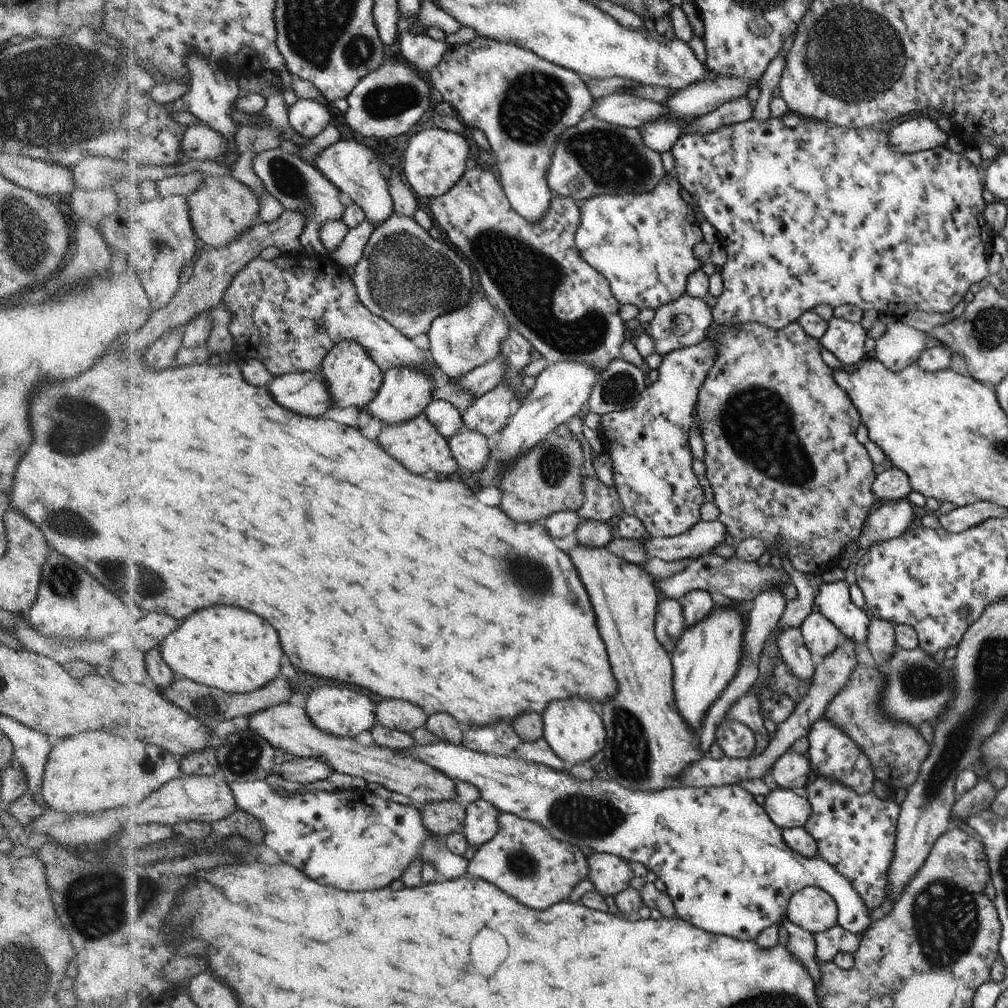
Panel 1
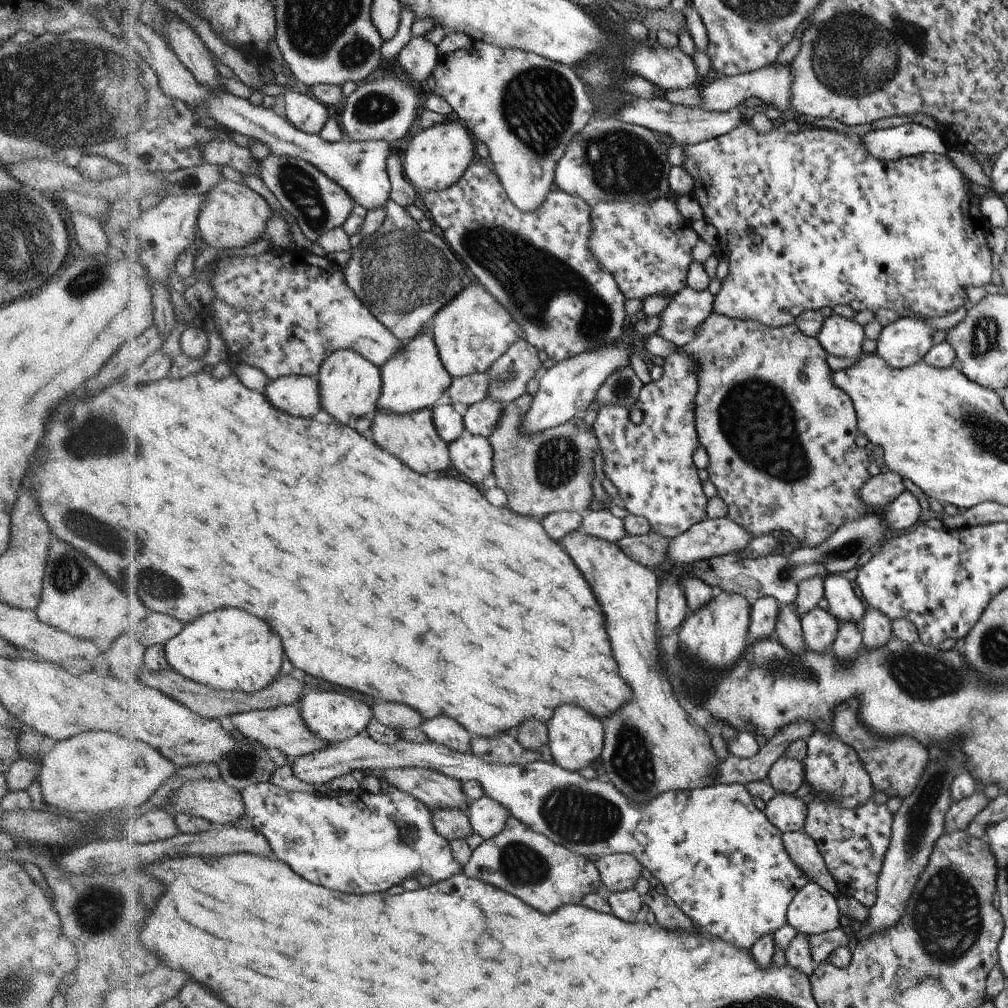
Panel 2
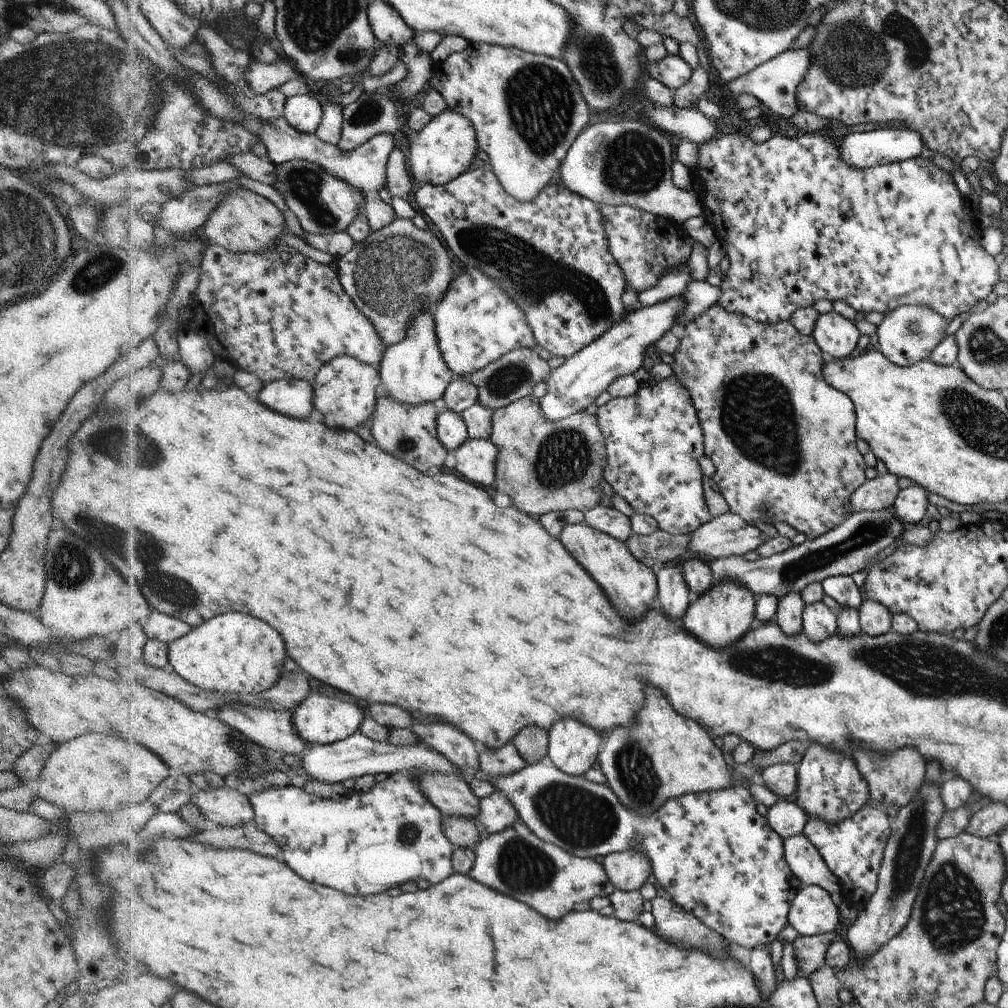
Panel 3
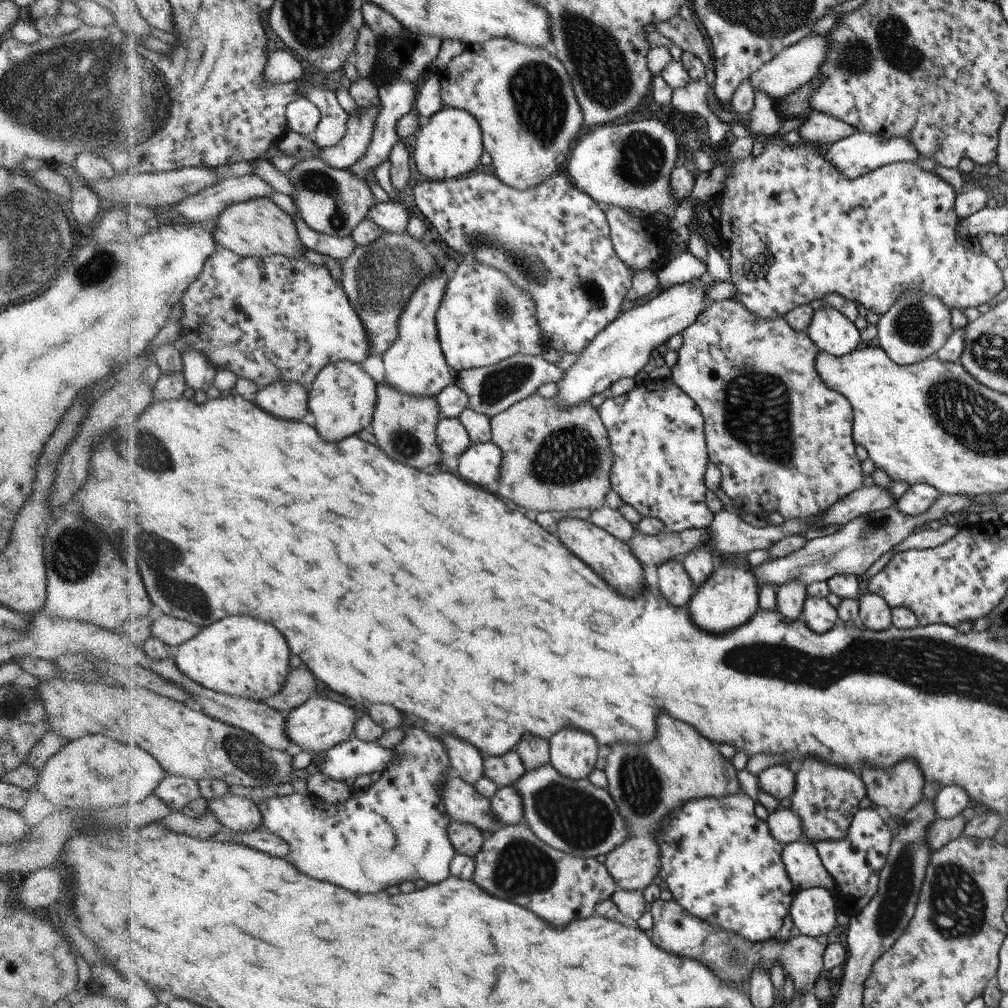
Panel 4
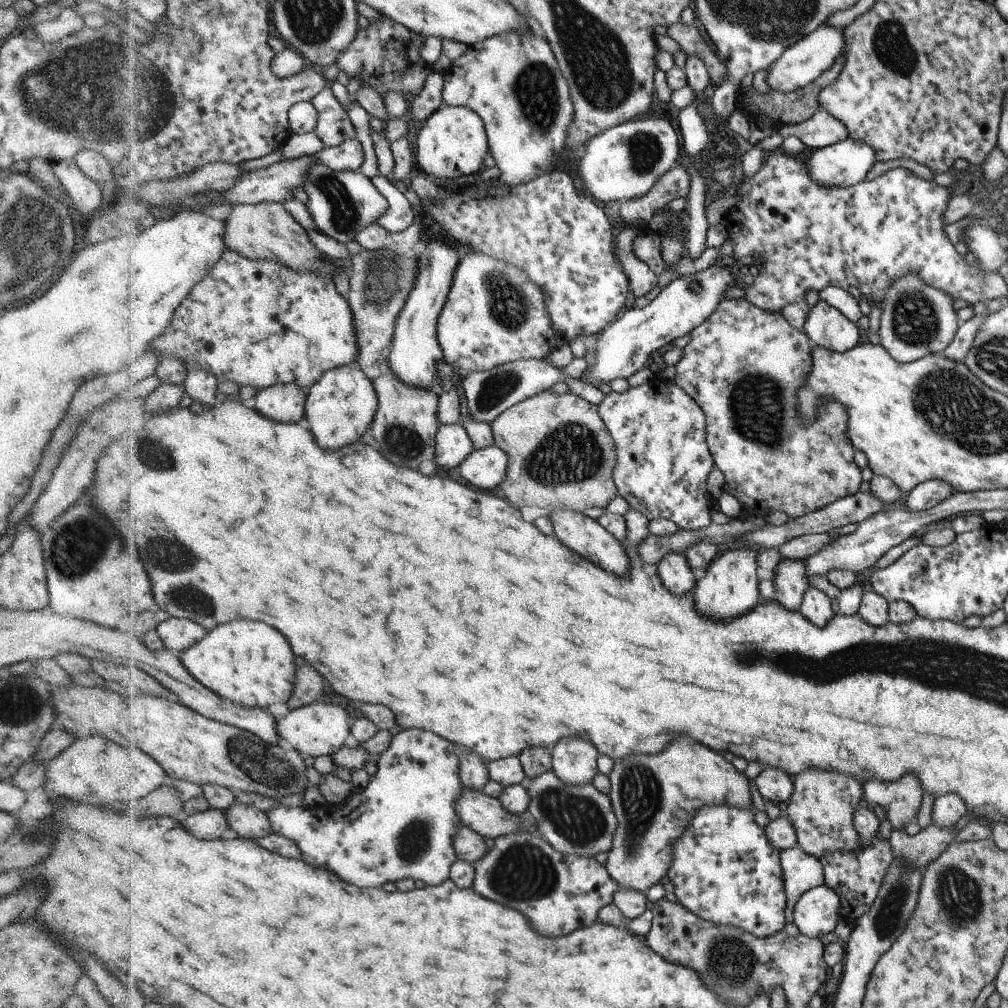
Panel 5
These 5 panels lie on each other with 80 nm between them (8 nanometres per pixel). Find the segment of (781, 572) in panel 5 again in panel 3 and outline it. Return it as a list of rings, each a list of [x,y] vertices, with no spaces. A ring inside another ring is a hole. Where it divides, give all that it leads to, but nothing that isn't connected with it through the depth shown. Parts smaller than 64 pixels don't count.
[[[797,592],[788,593],[778,599],[774,620],[787,635],[797,635],[804,630],[805,605],[801,593]]]

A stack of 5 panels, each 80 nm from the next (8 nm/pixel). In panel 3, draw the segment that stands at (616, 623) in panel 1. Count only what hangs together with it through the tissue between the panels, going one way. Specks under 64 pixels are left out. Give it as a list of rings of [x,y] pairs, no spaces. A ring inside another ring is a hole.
[[[588,523],[567,524],[560,533],[562,544],[570,550],[570,554],[590,573],[602,588],[606,588],[606,596],[614,600],[614,606],[624,618],[642,618],[656,594],[656,579],[654,572],[645,564],[640,564],[630,550],[628,544],[592,528]],[[646,688],[646,704],[638,712],[638,726],[616,728],[606,734],[599,763],[607,784],[624,806],[644,817],[667,800],[690,793],[707,793],[734,786],[735,776],[708,732],[676,714],[658,688]]]

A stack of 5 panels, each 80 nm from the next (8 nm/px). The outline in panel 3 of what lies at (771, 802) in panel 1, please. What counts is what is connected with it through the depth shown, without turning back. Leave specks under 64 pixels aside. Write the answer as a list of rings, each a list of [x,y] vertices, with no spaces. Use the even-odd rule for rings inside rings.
[[[793,798],[780,799],[776,805],[768,809],[766,817],[783,840],[804,832],[806,823],[809,822],[805,810],[798,806]]]

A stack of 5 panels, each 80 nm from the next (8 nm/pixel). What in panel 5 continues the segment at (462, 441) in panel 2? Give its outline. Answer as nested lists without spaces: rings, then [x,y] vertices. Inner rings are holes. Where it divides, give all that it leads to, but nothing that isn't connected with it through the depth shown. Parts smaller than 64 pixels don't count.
[[[496,444],[485,449],[474,450],[461,464],[461,475],[470,484],[495,493],[508,474],[508,454]]]

